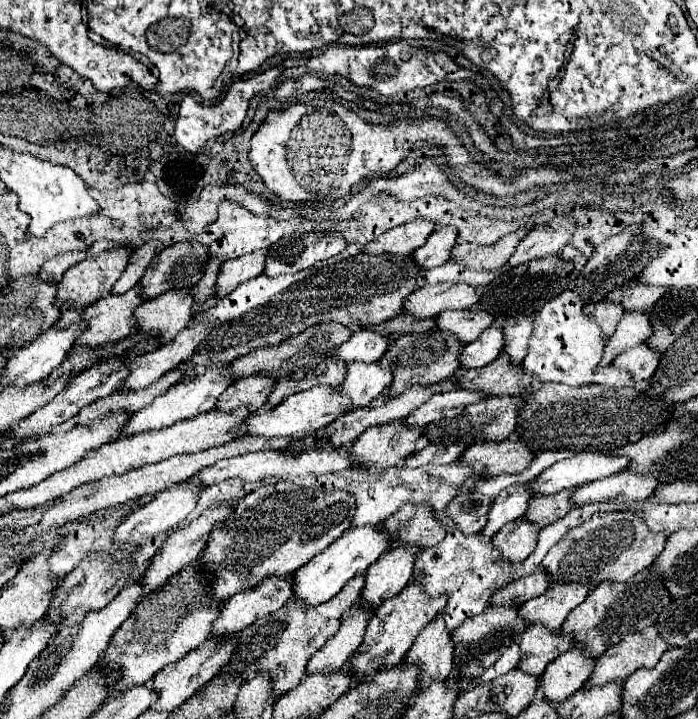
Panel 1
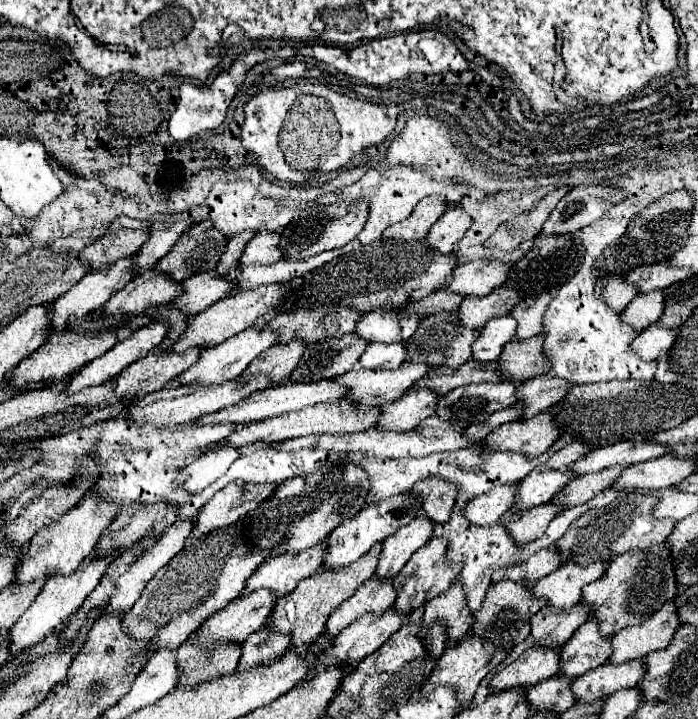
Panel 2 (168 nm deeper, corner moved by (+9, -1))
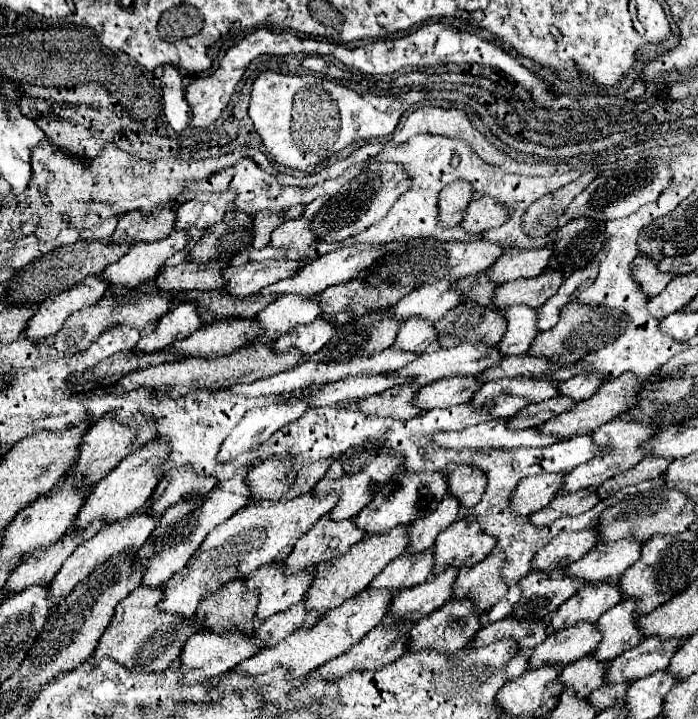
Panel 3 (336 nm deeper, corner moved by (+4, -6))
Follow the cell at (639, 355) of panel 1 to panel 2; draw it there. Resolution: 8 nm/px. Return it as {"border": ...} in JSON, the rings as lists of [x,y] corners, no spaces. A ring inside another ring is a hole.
{"border":[[[648,326],[640,332],[640,336],[634,340],[632,348],[644,358],[644,360],[656,360],[658,356],[666,356],[676,340],[678,330],[676,328],[664,328],[664,326]]]}

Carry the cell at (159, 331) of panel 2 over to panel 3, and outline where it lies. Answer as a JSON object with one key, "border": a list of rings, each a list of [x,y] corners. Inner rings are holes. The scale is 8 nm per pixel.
{"border":[[[179,303],[159,319],[157,329],[151,335],[145,335],[143,339],[139,339],[135,353],[163,351],[167,345],[189,337],[199,327],[201,327],[201,319],[197,315],[195,305],[193,303]]]}

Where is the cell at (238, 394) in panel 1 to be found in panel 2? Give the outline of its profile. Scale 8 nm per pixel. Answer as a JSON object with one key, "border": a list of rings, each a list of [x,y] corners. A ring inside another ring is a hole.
{"border":[[[304,340],[274,344],[252,360],[248,374],[272,374],[272,378],[286,378],[296,370],[304,350],[306,350]]]}

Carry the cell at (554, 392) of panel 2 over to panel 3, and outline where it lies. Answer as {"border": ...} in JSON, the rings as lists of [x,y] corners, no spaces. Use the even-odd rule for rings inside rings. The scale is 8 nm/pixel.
{"border":[[[589,373],[589,375],[577,375],[577,377],[571,377],[567,381],[557,383],[559,395],[569,397],[575,403],[583,401],[583,399],[589,399],[597,391],[599,385],[601,385],[601,379],[597,375],[593,375],[593,373]]]}

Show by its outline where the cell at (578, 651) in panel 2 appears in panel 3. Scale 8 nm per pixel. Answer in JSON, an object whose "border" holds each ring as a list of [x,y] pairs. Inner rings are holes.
{"border":[[[623,599],[601,615],[601,619],[595,623],[601,631],[601,643],[591,651],[591,657],[601,663],[609,663],[641,643],[637,621],[633,619],[633,609],[635,603],[631,599]]]}

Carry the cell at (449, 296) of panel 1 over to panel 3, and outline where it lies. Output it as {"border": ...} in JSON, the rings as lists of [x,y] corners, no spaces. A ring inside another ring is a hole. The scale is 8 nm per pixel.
{"border":[[[549,247],[533,249],[533,251],[521,251],[521,249],[507,249],[493,267],[487,269],[487,279],[495,285],[503,285],[515,279],[525,277],[537,277],[551,257]]]}

